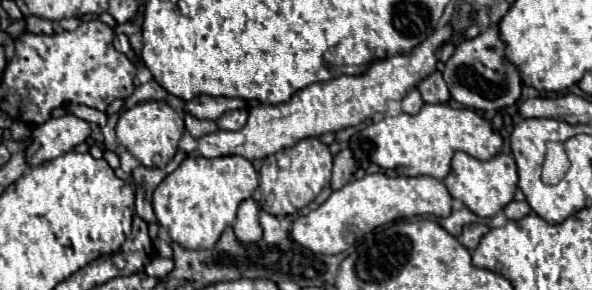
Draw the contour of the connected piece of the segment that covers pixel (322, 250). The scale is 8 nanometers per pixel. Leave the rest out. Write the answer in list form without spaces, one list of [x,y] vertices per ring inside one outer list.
[[[384,171],[362,176],[360,180],[352,180],[340,190],[332,192],[330,198],[316,210],[306,216],[298,216],[292,224],[290,238],[300,246],[316,252],[316,254],[340,254],[350,248],[358,238],[366,232],[398,220],[412,216],[440,216],[446,218],[452,212],[452,196],[446,186],[430,176],[386,176]]]

